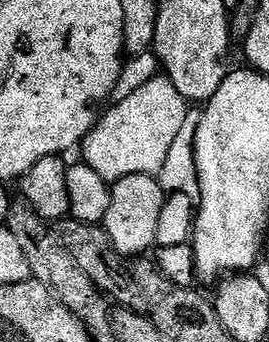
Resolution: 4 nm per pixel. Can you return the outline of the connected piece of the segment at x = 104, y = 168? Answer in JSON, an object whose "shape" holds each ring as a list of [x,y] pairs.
{"shape":[[[167,77],[150,79],[130,91],[110,112],[103,114],[80,144],[81,162],[87,163],[108,184],[133,175],[157,176],[183,128],[188,102]]]}

